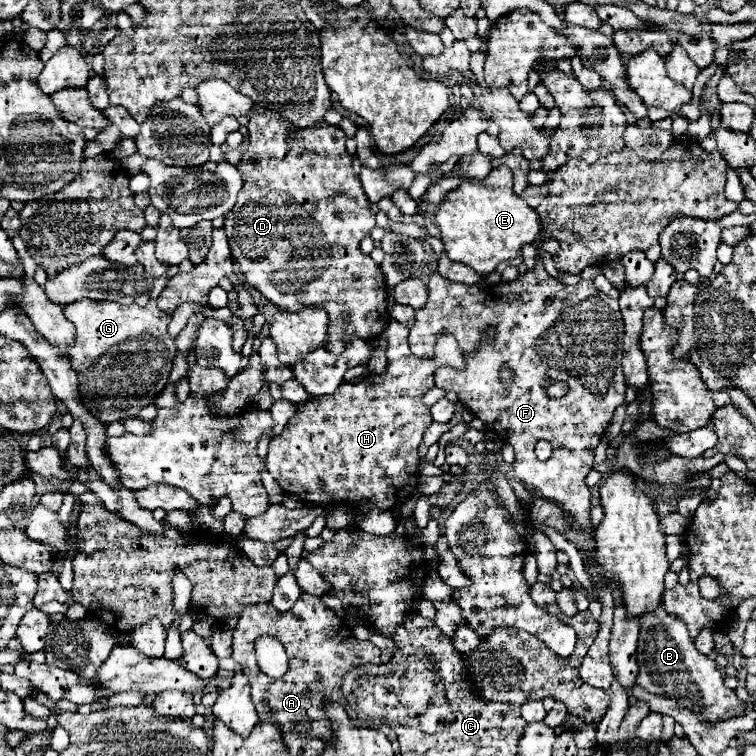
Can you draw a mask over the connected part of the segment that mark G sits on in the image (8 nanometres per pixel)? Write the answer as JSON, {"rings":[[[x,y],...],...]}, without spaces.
{"rings":[[[80,299],[64,307],[64,315],[74,323],[74,347],[70,349],[72,369],[78,375],[78,393],[84,407],[96,415],[104,425],[114,421],[124,423],[130,417],[138,417],[140,409],[146,405],[154,405],[154,397],[164,391],[168,385],[172,361],[176,357],[174,339],[168,335],[170,317],[156,307],[156,301],[150,299],[144,307],[140,305],[122,305],[112,301],[92,301]]]}

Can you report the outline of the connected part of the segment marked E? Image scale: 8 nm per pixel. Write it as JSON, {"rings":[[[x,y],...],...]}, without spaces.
{"rings":[[[506,165],[492,169],[482,181],[462,183],[462,187],[446,193],[444,205],[434,215],[434,225],[440,229],[446,255],[456,263],[470,265],[482,277],[502,261],[514,259],[524,243],[532,243],[540,235],[536,211],[512,191],[512,171]]]}

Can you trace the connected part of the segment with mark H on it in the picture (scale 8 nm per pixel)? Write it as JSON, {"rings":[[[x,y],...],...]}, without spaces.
{"rings":[[[390,321],[384,337],[388,341],[386,359],[390,367],[382,375],[366,375],[358,383],[340,383],[331,395],[312,397],[304,403],[298,417],[292,419],[280,437],[270,439],[266,467],[278,481],[284,493],[300,497],[304,503],[328,505],[370,501],[378,509],[393,509],[408,499],[418,487],[418,445],[422,435],[432,423],[430,409],[422,403],[426,391],[434,387],[436,361],[418,359],[408,347],[408,331],[398,321]]]}

